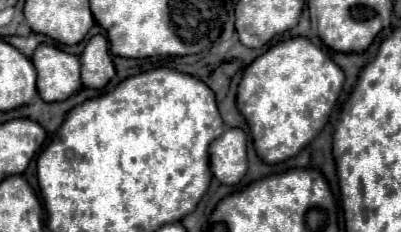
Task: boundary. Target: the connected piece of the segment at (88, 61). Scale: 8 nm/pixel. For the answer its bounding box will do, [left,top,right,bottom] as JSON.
[80,35,114,89]

